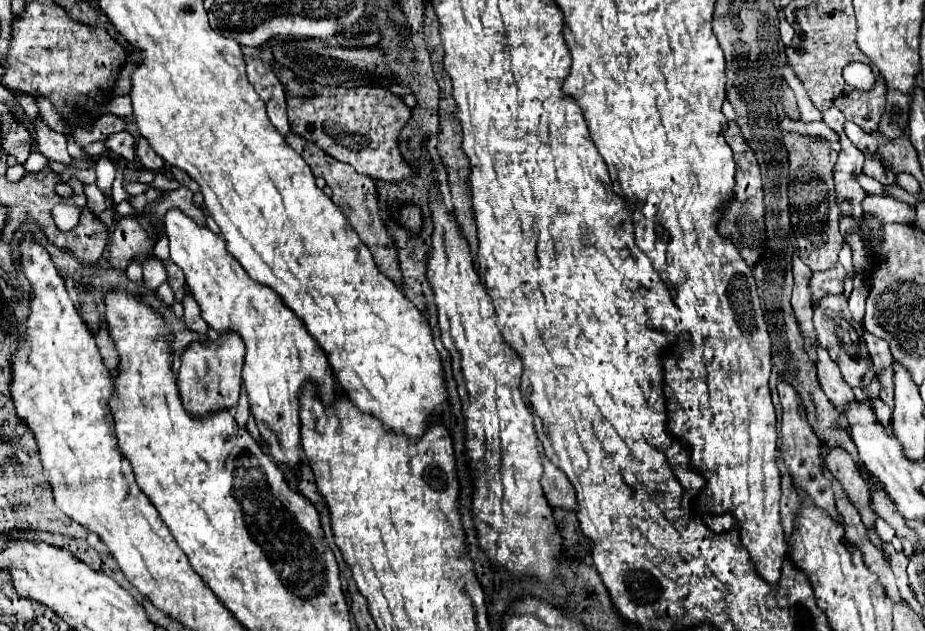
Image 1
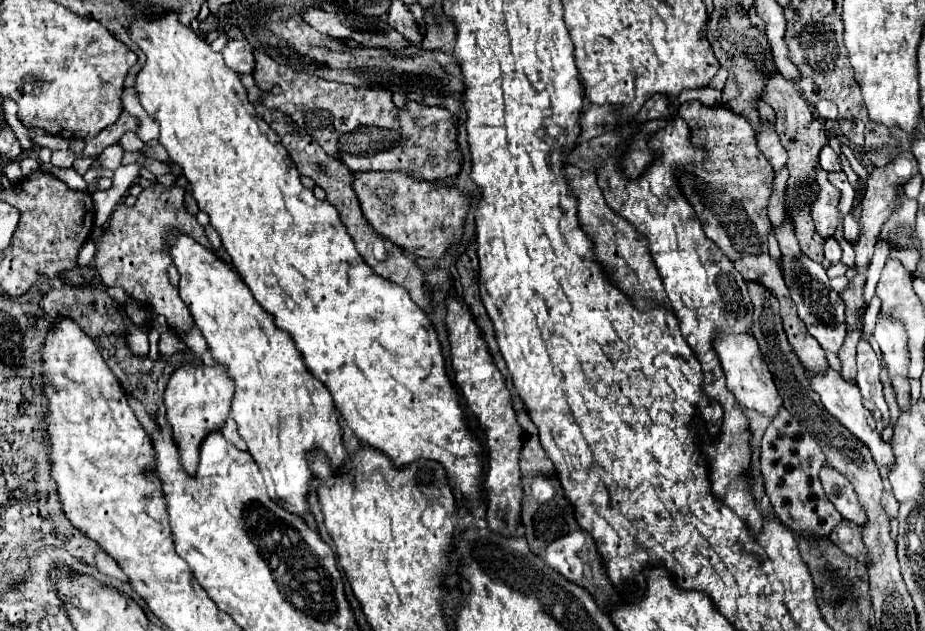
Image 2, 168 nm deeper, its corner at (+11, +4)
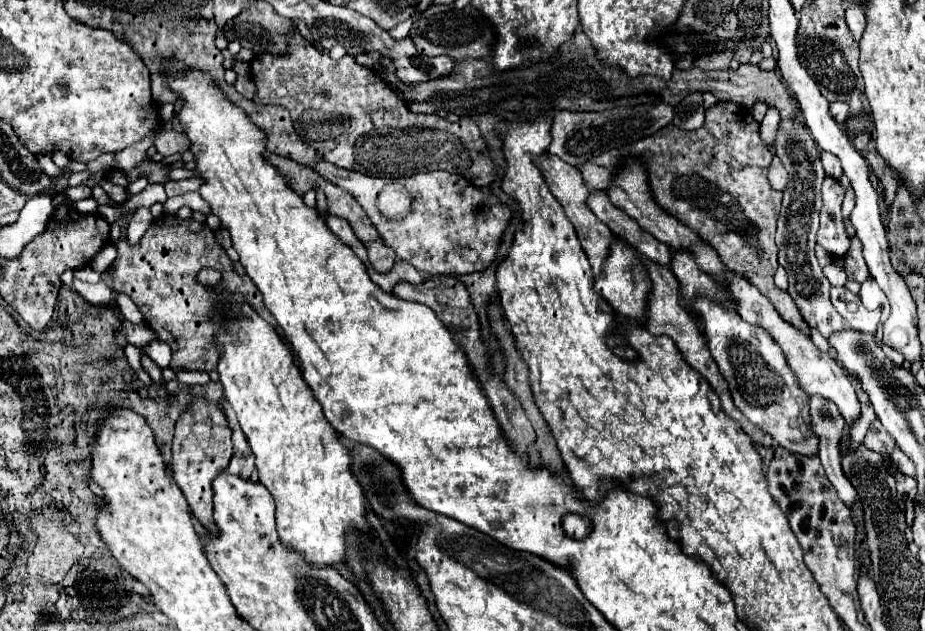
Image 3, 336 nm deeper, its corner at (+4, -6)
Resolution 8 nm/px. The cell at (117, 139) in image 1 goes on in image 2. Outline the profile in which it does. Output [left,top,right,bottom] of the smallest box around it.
[120,132,146,150]

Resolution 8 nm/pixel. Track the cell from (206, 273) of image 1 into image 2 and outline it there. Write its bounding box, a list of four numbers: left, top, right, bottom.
[168,232,346,516]

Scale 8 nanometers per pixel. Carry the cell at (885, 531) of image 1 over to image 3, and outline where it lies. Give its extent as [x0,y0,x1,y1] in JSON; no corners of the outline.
[811,396,857,508]

